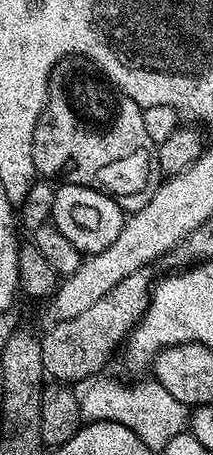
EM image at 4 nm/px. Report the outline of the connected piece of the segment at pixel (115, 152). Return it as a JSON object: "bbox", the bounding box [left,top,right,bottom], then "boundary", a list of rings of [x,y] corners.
{"bbox":[33,72,155,199],"boundary":[[[54,72],[49,82],[49,101],[35,131],[33,158],[38,174],[42,178],[58,177],[58,182],[67,185],[97,189],[114,199],[137,197],[145,188],[148,190],[149,176],[155,173],[155,146],[143,124],[141,106],[125,93],[118,93],[104,80],[84,81],[81,77],[68,77],[61,72]]]}

